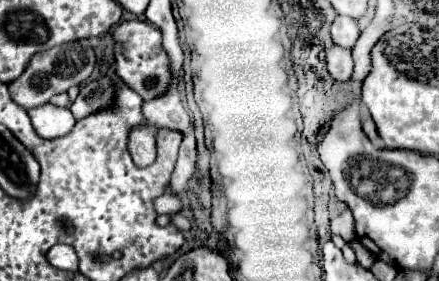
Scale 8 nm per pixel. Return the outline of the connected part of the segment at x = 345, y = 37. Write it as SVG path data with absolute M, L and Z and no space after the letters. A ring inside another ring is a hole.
M337 16L333 26L331 26L331 36L333 36L333 42L341 48L353 48L357 38L359 38L359 28L357 28L357 22L351 20L349 16Z

